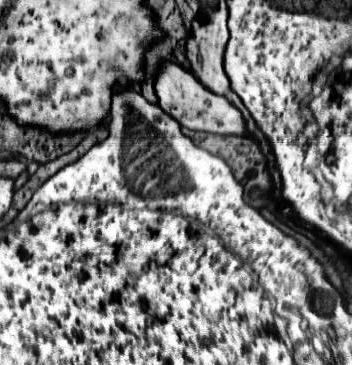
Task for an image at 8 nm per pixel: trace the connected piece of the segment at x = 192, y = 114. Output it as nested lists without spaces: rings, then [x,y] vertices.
[[[165,62],[157,82],[155,82],[155,92],[159,96],[159,106],[181,126],[195,130],[195,132],[211,132],[211,134],[221,134],[221,136],[251,136],[247,132],[247,124],[241,116],[241,112],[227,102],[223,96],[213,94],[207,90],[191,72],[183,70],[181,66],[173,62]]]

